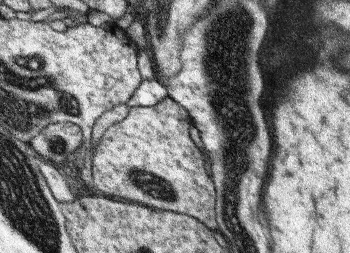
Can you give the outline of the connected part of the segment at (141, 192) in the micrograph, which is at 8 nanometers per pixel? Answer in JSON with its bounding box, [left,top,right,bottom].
[91,96,216,230]

